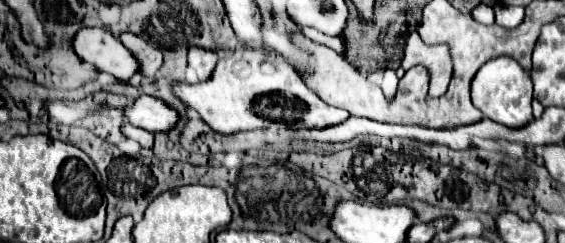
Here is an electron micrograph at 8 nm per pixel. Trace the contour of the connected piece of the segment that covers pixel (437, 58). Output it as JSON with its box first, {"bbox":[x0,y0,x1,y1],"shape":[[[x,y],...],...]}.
{"bbox":[401,31,451,97],"shape":[[[413,31],[407,37],[405,49],[403,49],[403,61],[401,67],[407,71],[413,65],[423,65],[429,71],[429,95],[441,97],[447,91],[449,79],[451,79],[451,57],[447,51],[447,45],[425,45],[417,31]]]}

